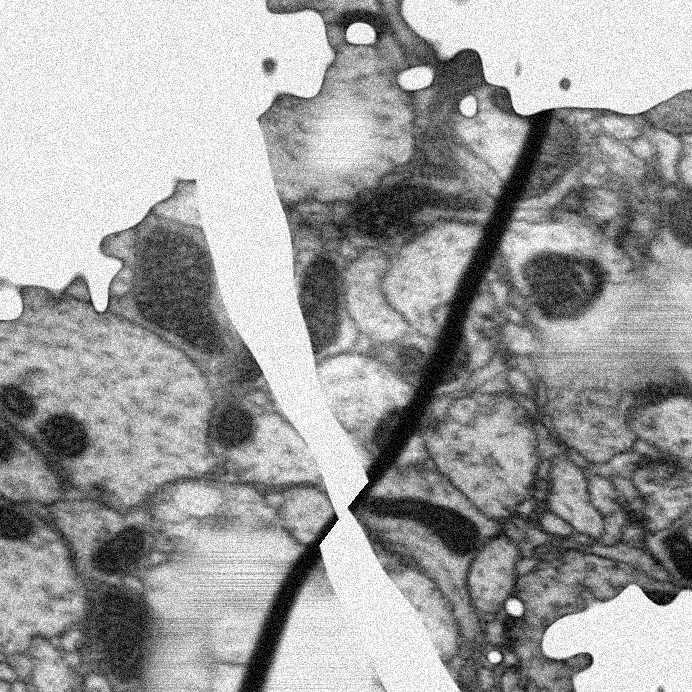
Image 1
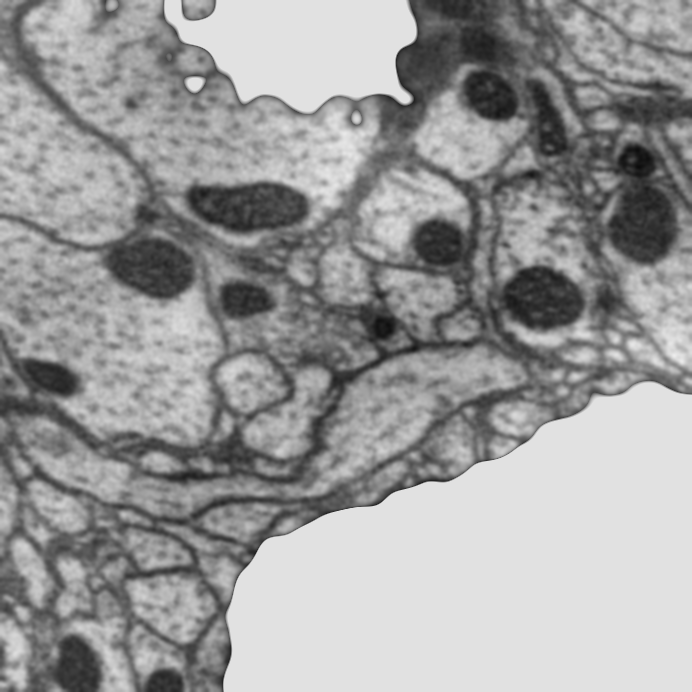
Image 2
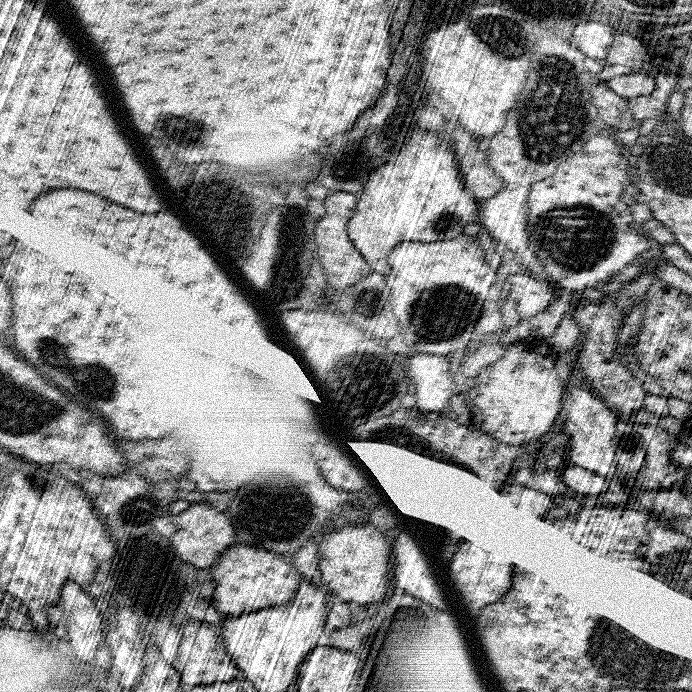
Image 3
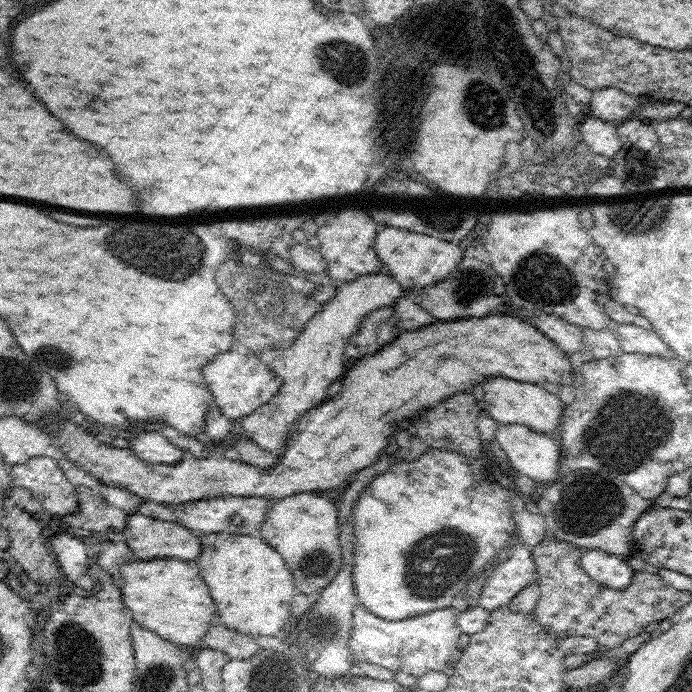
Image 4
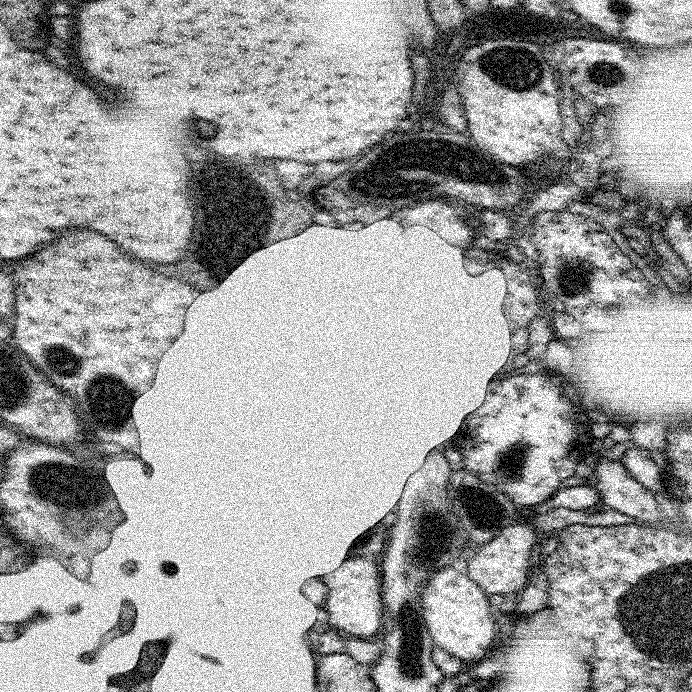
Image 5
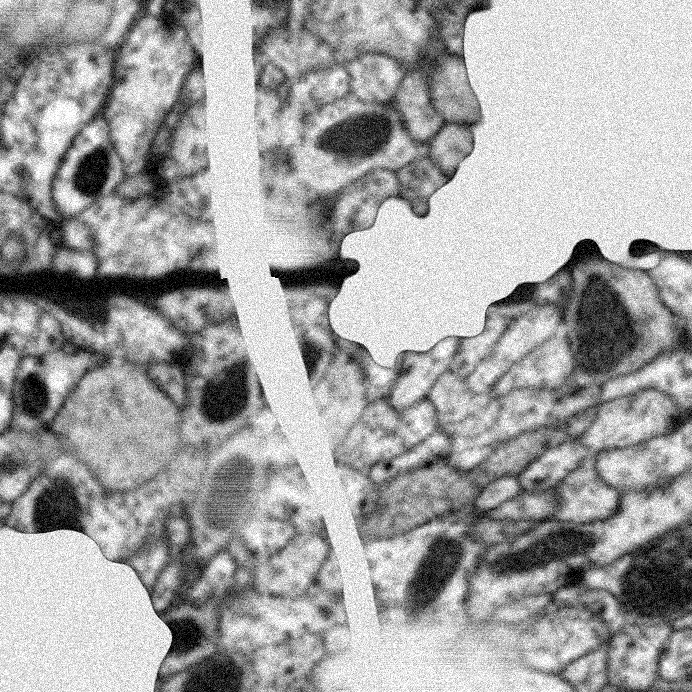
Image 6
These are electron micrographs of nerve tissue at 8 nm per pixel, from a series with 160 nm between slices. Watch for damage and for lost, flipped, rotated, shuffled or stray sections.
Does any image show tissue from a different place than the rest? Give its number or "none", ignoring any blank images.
6

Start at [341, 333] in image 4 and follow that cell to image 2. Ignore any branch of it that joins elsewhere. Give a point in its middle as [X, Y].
[286, 431]

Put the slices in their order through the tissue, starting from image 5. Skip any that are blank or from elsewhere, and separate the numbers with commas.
5, 1, 3, 2, 4

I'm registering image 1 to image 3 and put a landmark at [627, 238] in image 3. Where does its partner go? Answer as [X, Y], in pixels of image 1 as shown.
[624, 288]

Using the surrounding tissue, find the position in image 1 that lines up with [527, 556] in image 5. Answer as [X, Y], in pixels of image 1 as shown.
[501, 580]

